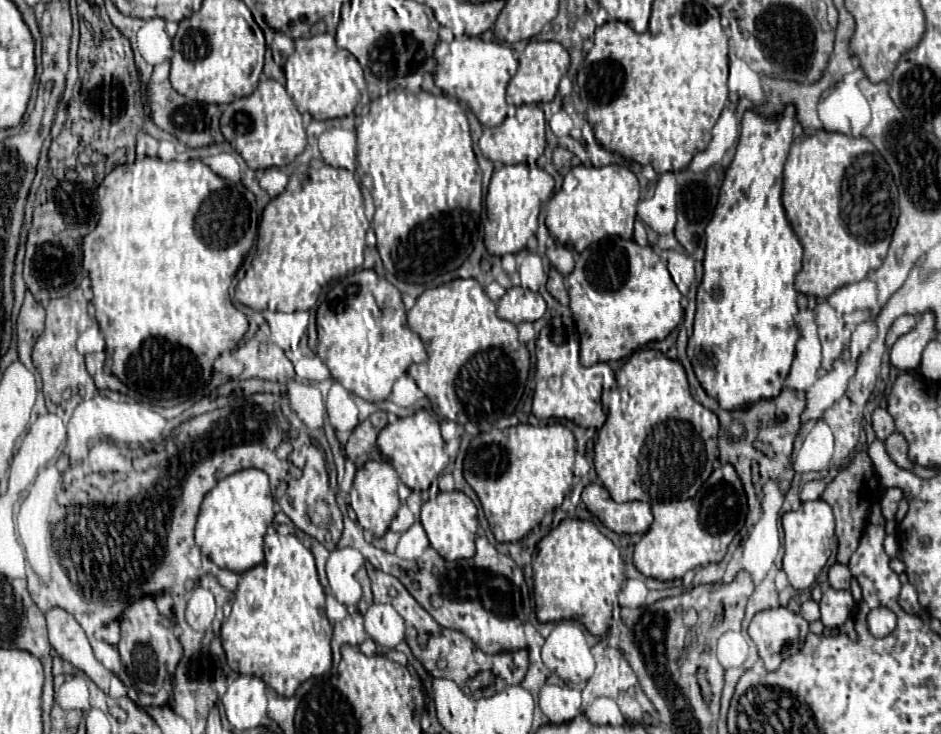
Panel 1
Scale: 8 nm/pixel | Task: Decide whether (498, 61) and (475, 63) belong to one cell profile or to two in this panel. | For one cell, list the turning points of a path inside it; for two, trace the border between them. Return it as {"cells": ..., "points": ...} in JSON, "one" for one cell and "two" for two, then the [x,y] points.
{"cells":"one","points":[[487,57]]}

